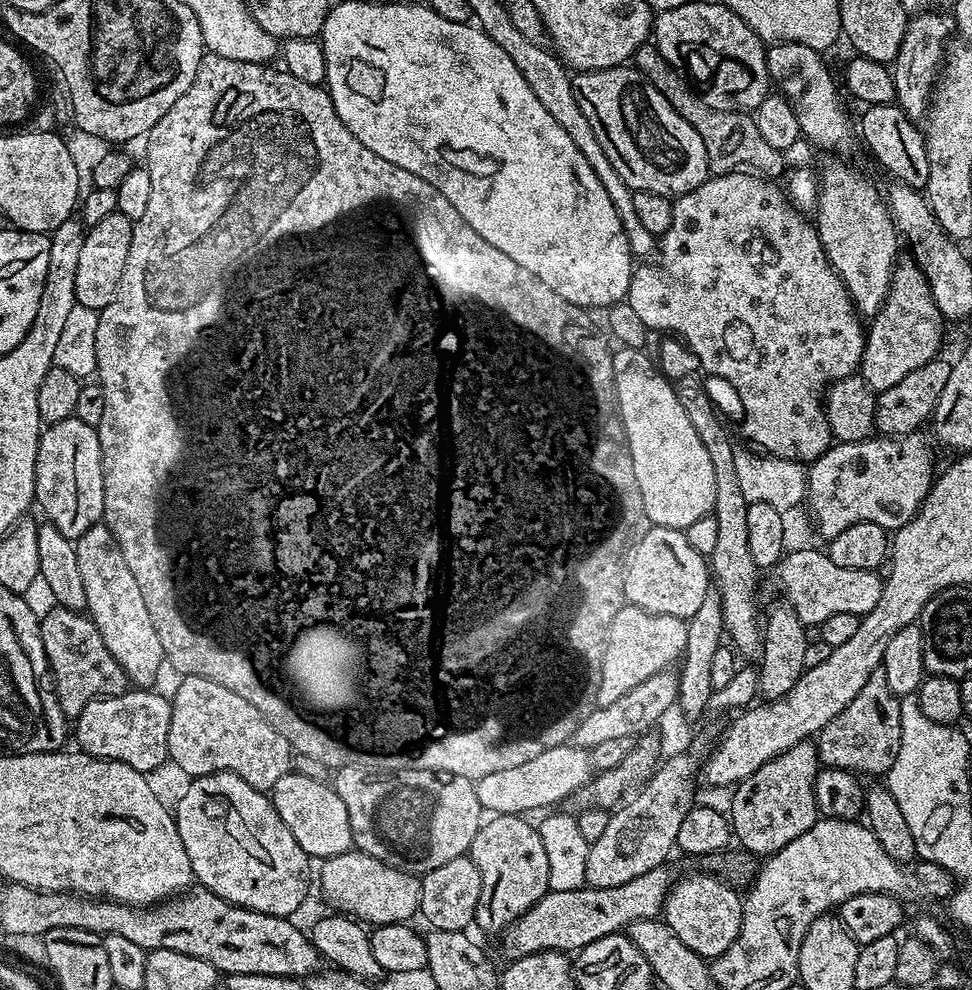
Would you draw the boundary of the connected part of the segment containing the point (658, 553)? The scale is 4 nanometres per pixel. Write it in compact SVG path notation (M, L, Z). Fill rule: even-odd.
M649 527L648 533L632 545L624 562L624 599L629 604L638 606L650 614L670 614L670 618L682 621L692 619L700 609L710 590L710 564L690 542L686 542L686 534L679 528Z

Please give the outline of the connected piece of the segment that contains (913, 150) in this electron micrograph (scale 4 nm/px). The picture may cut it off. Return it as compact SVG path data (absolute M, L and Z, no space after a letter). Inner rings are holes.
M870 104L863 109L858 124L858 136L864 139L868 152L892 175L891 179L897 184L905 184L917 190L927 189L930 178L930 158L926 150L924 133L918 127L917 121L912 120L897 106L891 104Z

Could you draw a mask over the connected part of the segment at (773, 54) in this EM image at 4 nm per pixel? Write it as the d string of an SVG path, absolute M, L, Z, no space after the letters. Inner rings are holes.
M798 42L774 44L767 49L766 66L768 75L780 83L779 91L792 101L803 139L817 144L820 148L848 148L854 140L854 128L848 125L848 112L836 93L838 80L832 77L830 69L824 65L825 57L810 46Z

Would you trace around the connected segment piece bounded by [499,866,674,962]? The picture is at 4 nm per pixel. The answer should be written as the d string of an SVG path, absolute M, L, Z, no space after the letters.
M661 866L646 870L646 874L626 882L626 886L550 890L541 900L534 902L526 914L504 929L499 940L505 961L511 962L539 952L575 954L581 948L590 946L590 942L598 942L598 938L606 938L612 932L623 933L634 922L657 919L664 911L664 903L673 883L671 870L668 866Z

